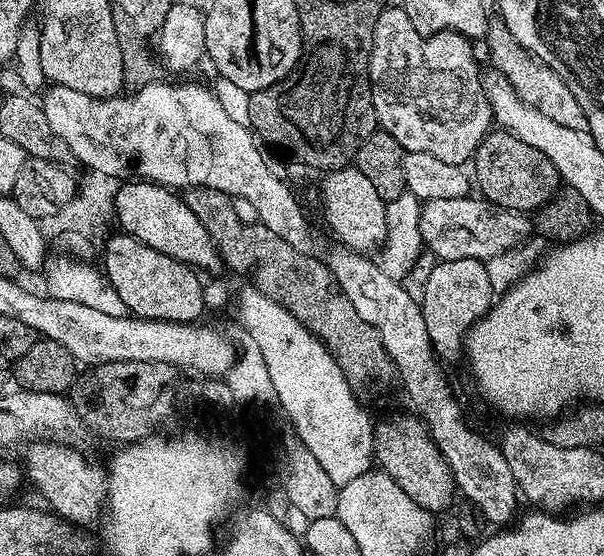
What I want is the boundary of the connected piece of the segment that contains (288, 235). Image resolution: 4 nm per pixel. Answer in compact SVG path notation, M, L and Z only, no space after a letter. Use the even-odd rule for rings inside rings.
M144 84L140 85L142 88L134 96L118 94L108 96L105 100L79 94L79 90L67 90L67 86L49 86L44 89L45 97L40 97L39 103L47 114L47 122L51 122L51 130L56 136L63 138L63 142L67 142L72 159L86 164L85 168L88 171L99 171L120 178L136 177L138 181L162 184L165 188L174 190L210 188L231 197L242 196L255 206L258 214L257 223L267 226L267 230L272 230L274 234L279 234L279 238L283 238L287 246L295 246L295 250L308 256L323 258L330 274L337 279L341 293L345 295L347 302L351 302L351 306L355 306L359 318L363 318L367 326L375 326L375 330L379 330L379 338L383 338L383 346L387 354L391 354L391 362L397 367L399 384L405 387L405 392L413 403L412 411L424 424L442 458L453 472L456 491L464 499L470 500L488 523L490 520L491 523L497 524L493 526L508 525L518 515L517 500L519 501L517 483L511 474L511 466L507 466L507 458L494 441L492 444L487 437L480 436L465 421L465 412L457 405L456 398L449 393L449 384L441 373L442 365L427 334L421 305L415 296L413 300L412 294L404 288L406 285L388 276L376 259L360 252L353 252L340 242L328 244L309 225L296 194L269 169L269 164L261 153L262 145L255 139L254 133L249 128L239 126L239 122L233 121L223 111L216 91L209 89L208 92L201 84Z

